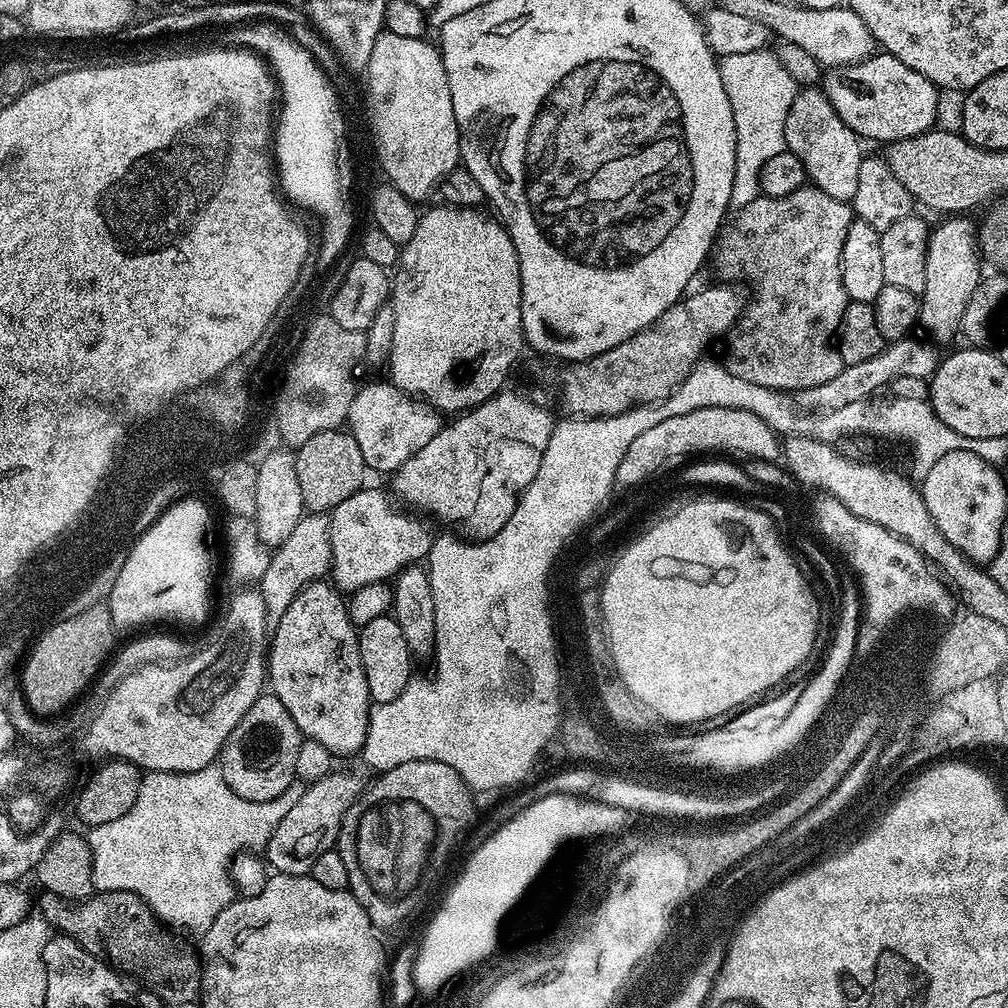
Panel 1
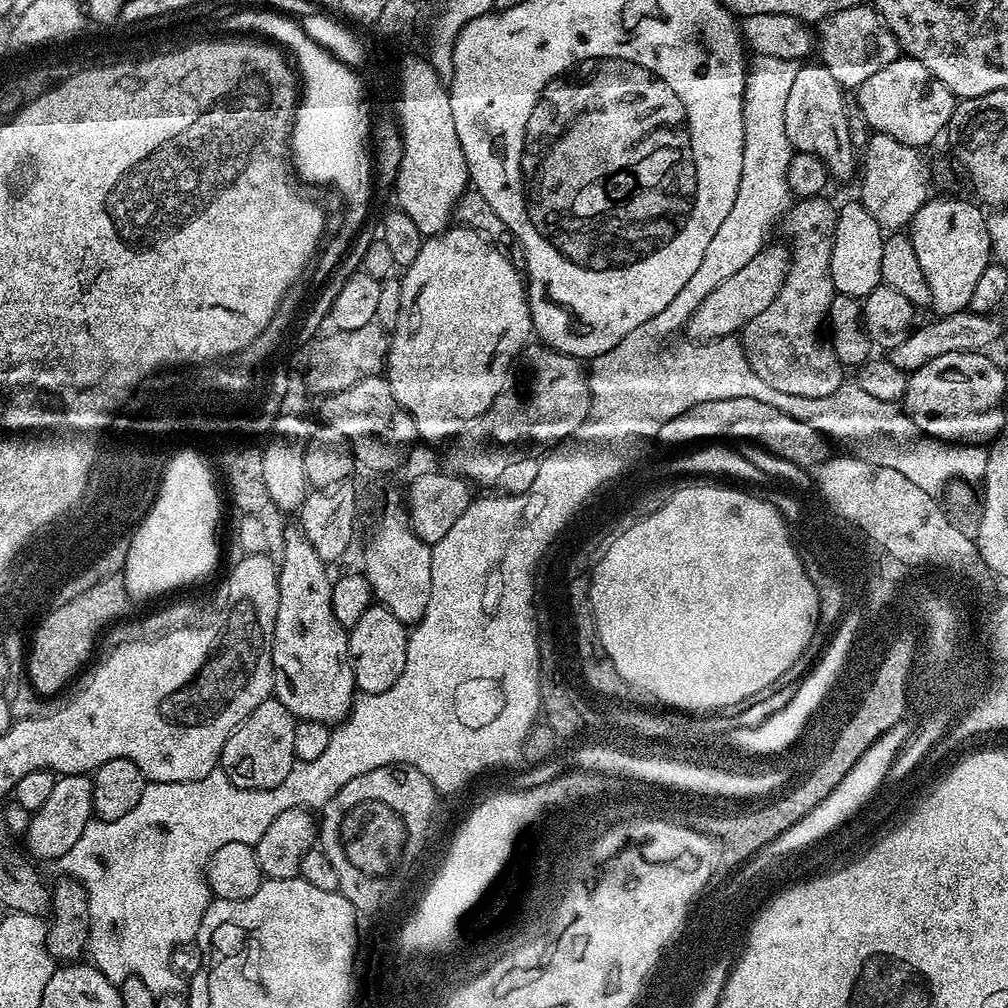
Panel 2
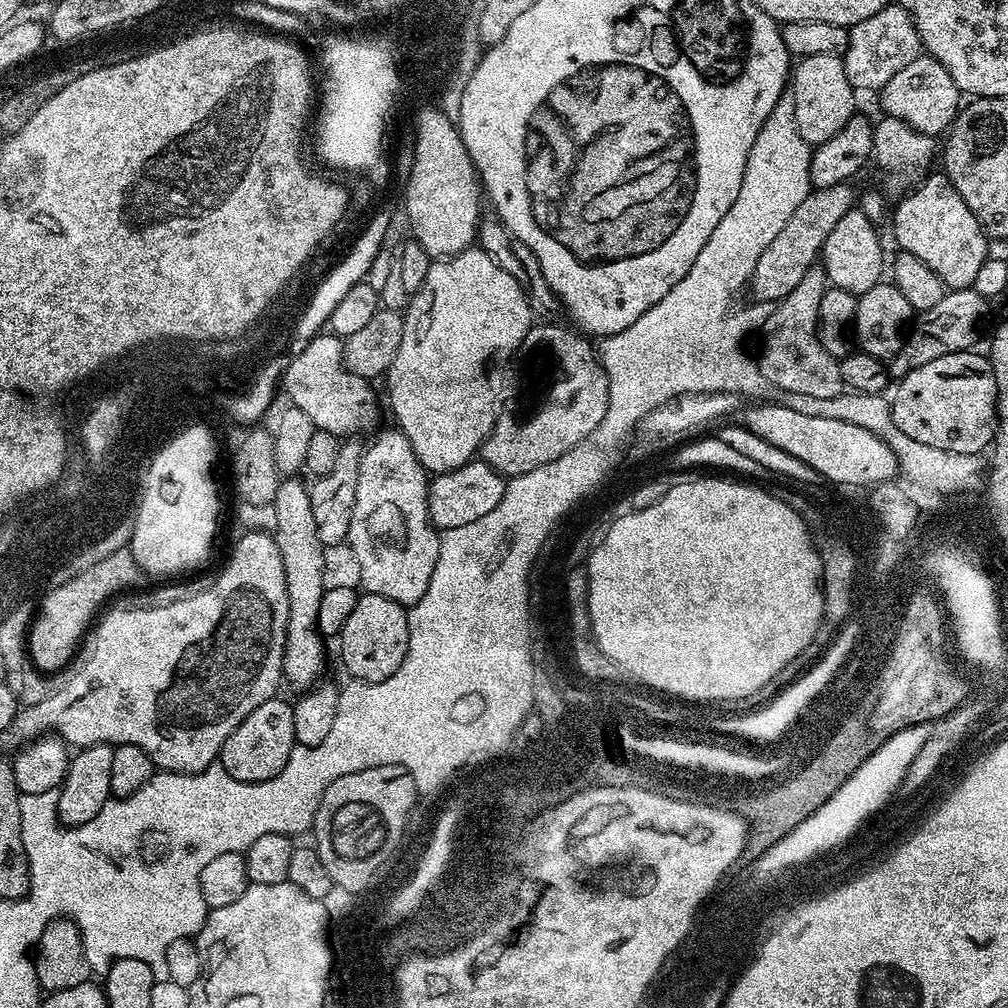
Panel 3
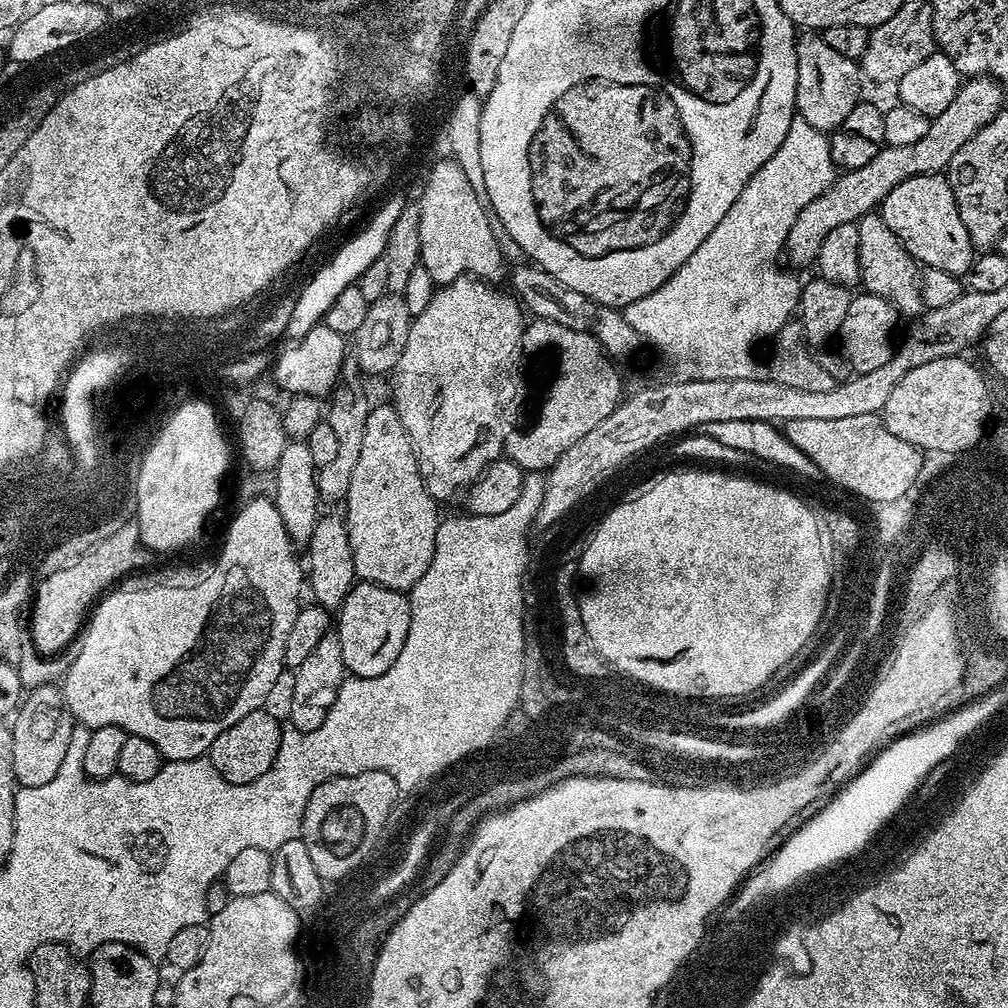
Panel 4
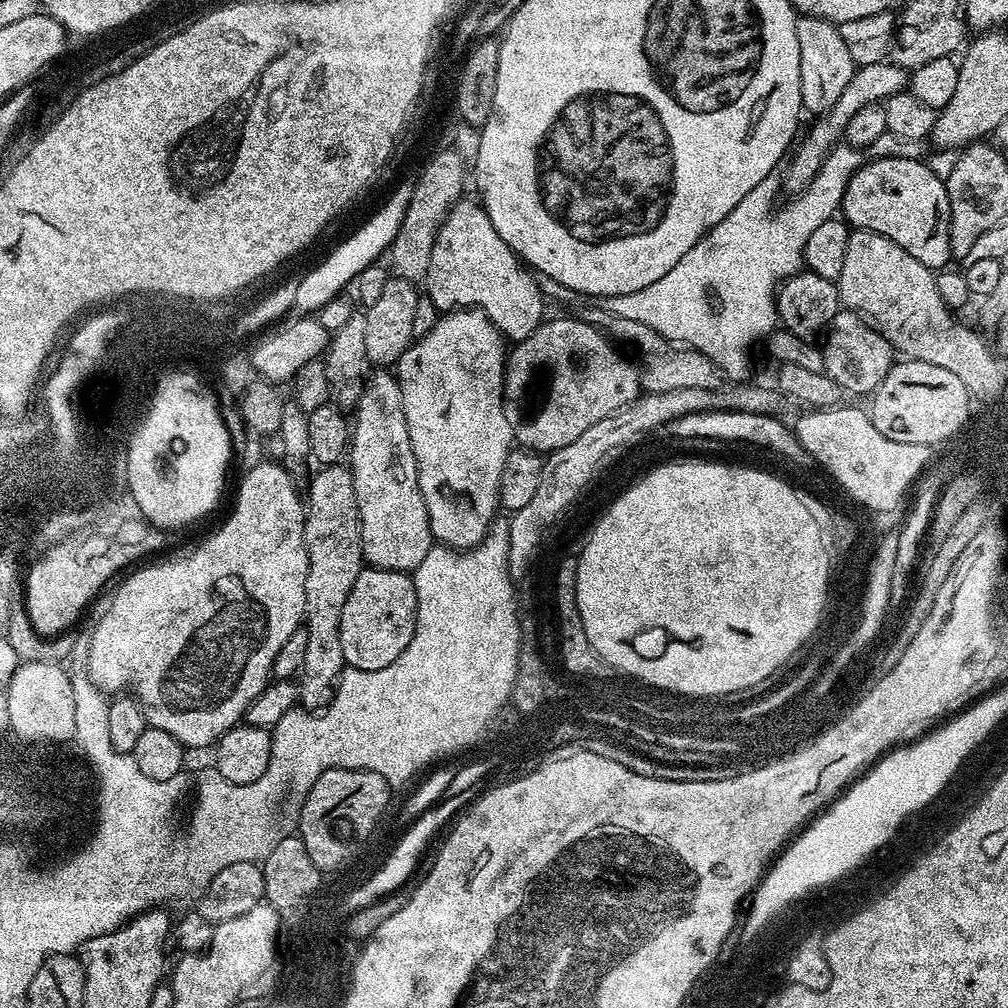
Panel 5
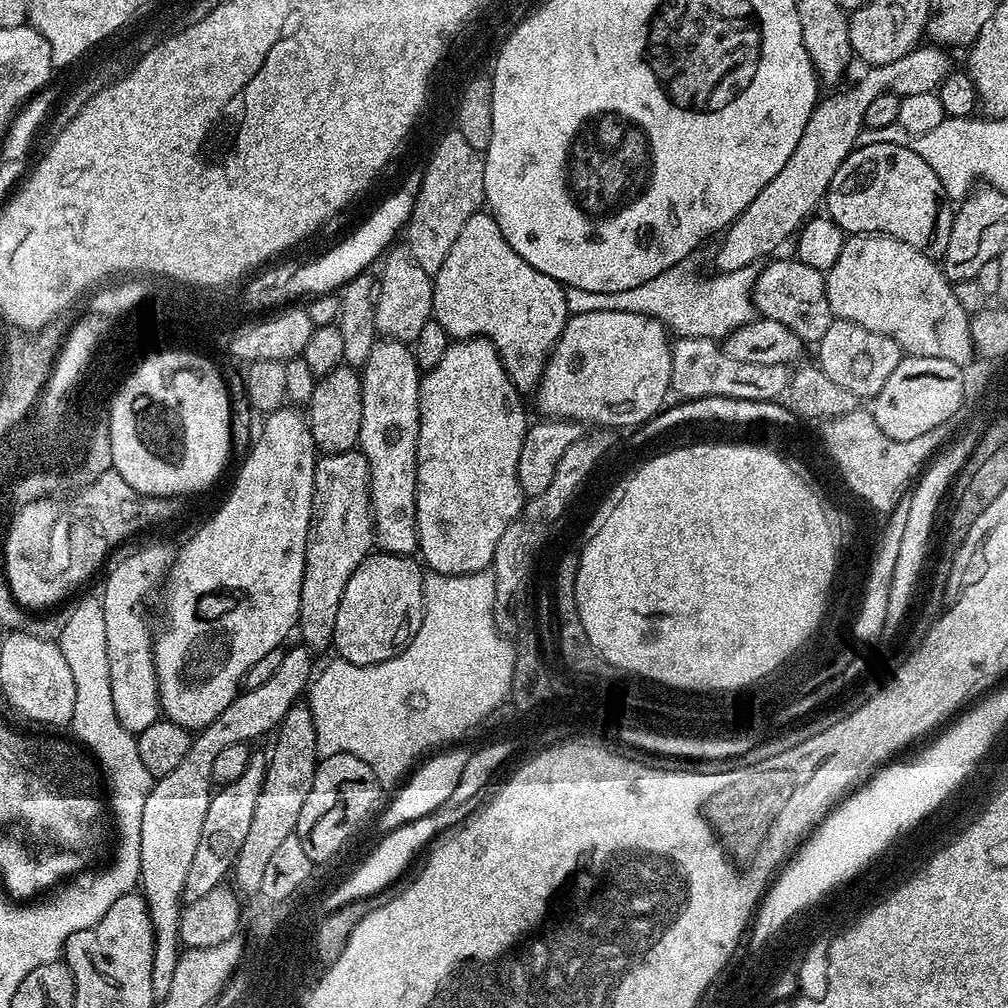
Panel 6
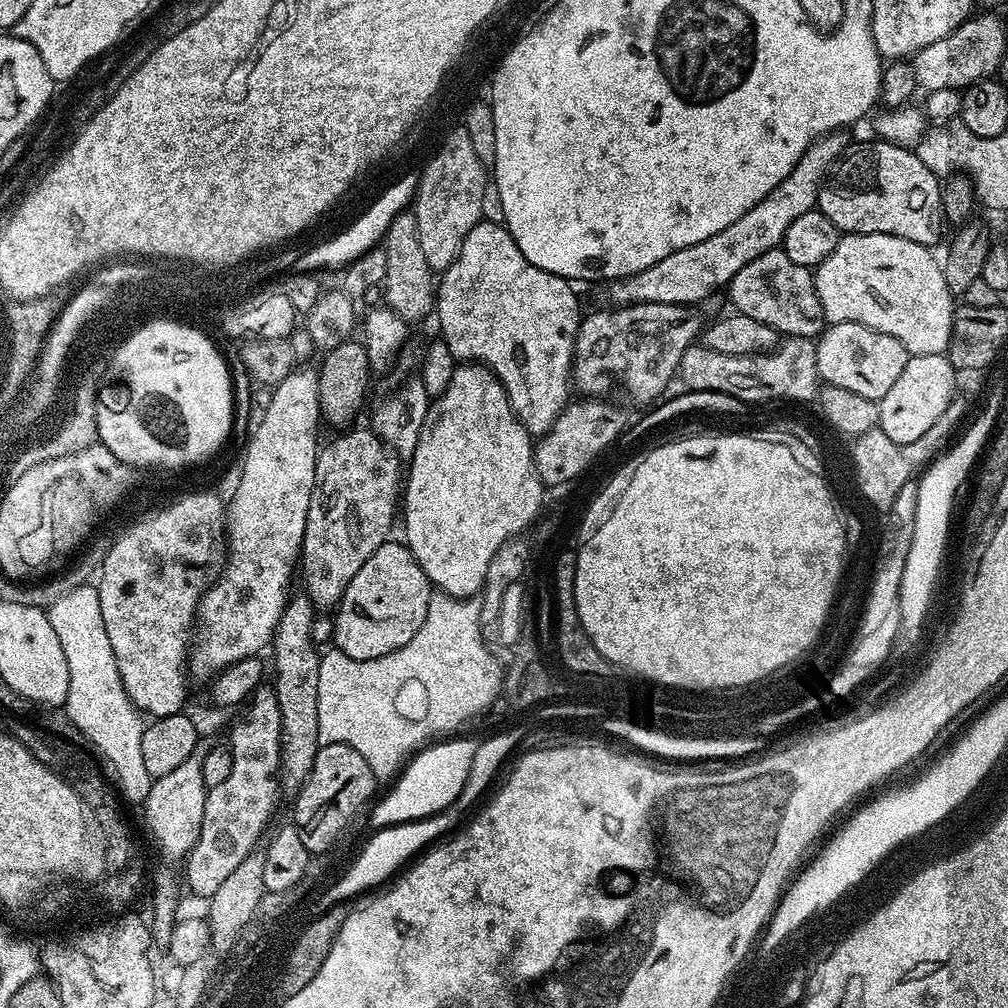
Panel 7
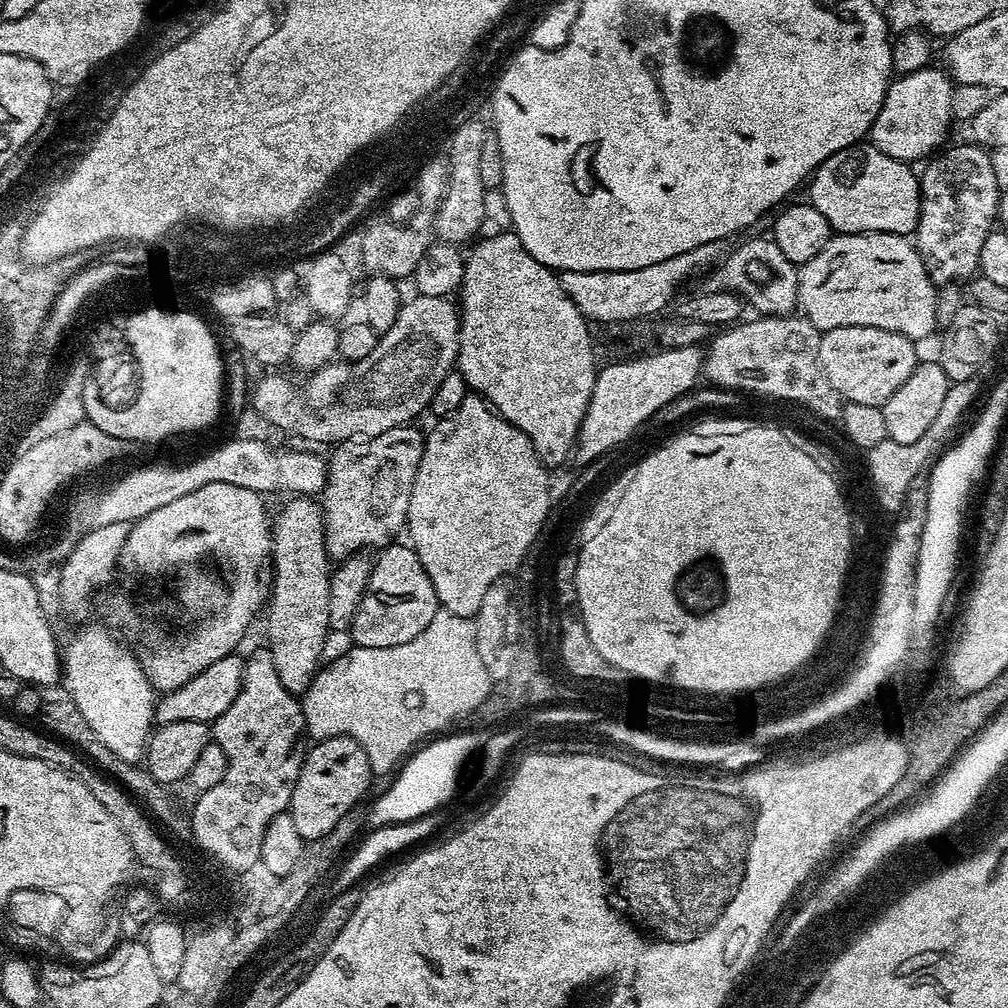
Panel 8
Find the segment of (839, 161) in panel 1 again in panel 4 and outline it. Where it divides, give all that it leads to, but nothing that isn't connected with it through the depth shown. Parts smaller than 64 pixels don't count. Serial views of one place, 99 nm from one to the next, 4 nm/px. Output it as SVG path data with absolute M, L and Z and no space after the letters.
M804 34L796 42L798 62L798 86L796 87L796 110L810 126L820 132L831 134L835 128L846 122L846 114L862 99L860 84L862 73L857 61L845 58L834 51L834 46L820 34Z

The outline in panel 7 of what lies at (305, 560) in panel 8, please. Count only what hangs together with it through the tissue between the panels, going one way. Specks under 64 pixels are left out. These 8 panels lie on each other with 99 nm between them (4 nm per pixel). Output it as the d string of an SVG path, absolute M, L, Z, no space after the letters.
M293 595L284 607L273 636L274 668L276 676L272 687L278 698L282 714L282 738L280 739L281 789L295 793L304 784L313 768L314 758L320 746L318 738L318 666L320 654L311 640L311 626L316 609L307 595Z

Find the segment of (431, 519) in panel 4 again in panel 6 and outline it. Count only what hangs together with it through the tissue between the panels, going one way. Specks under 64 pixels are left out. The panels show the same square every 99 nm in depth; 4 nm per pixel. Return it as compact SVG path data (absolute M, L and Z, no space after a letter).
M377 339L360 372L362 424L358 451L368 463L368 498L372 502L374 544L379 551L412 556L418 548L416 533L416 443L420 429L420 378L413 349L403 340Z

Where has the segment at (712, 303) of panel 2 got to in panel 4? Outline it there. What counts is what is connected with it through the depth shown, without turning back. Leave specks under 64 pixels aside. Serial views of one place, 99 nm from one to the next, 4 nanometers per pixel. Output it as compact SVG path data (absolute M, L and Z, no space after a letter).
M974 76L965 79L960 85L958 94L954 94L954 102L942 110L942 114L931 117L928 122L926 134L918 138L918 142L906 146L884 147L881 152L874 154L866 166L849 168L837 175L836 181L830 185L810 206L802 206L802 214L794 218L794 226L790 226L788 237L784 243L786 260L792 264L811 265L815 261L822 241L826 234L834 230L834 226L859 222L867 212L879 209L886 194L898 186L898 182L904 182L906 178L914 176L935 176L943 173L948 167L950 158L986 126L1005 107L1005 89L991 76Z

